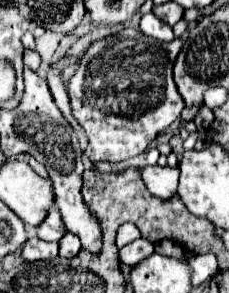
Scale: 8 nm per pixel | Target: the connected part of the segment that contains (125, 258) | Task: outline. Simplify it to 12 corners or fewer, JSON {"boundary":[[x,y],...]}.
{"boundary":[[135,239],[119,249],[119,261],[133,267],[155,251],[147,239]]}

